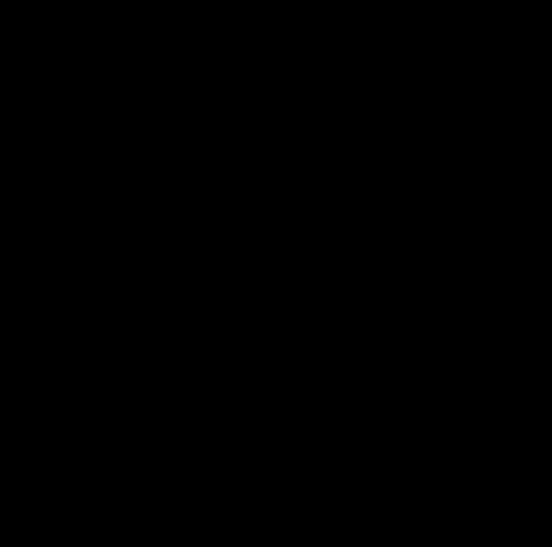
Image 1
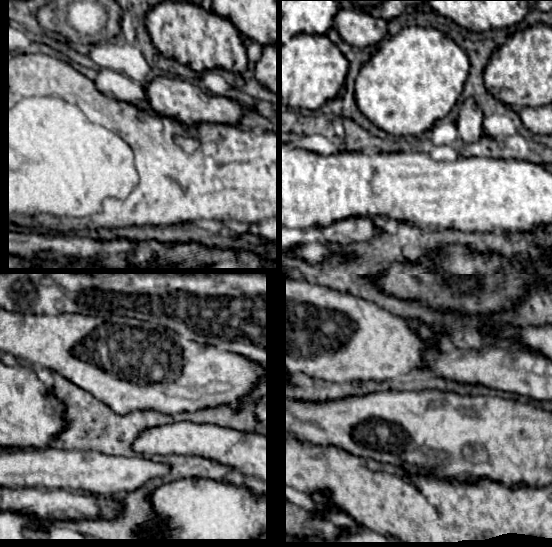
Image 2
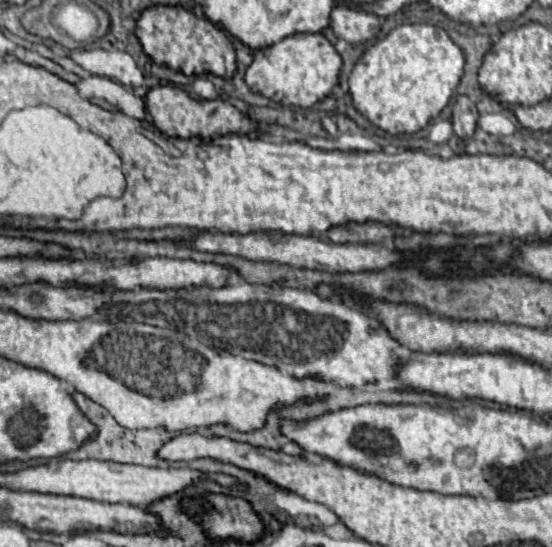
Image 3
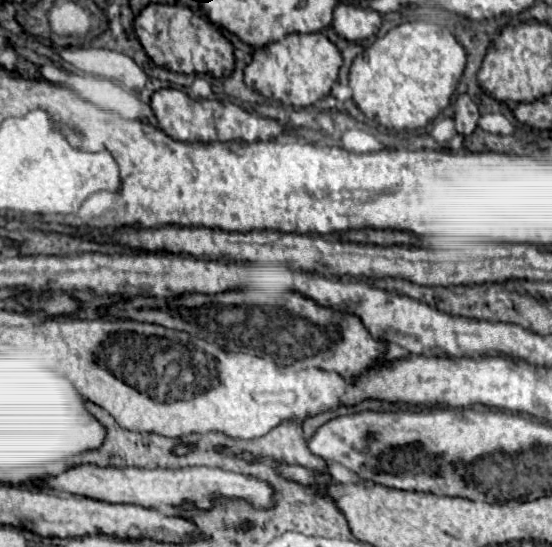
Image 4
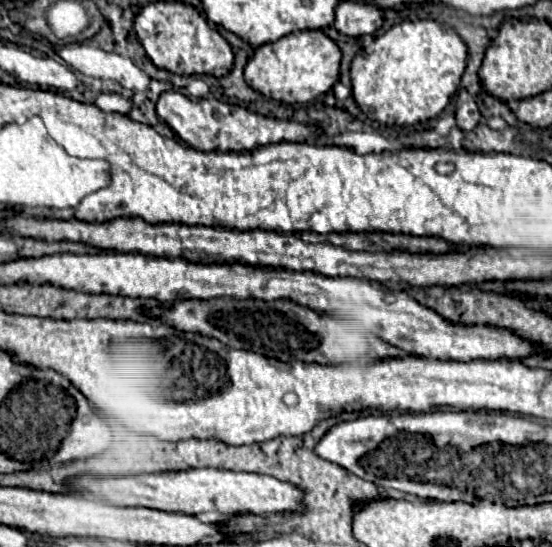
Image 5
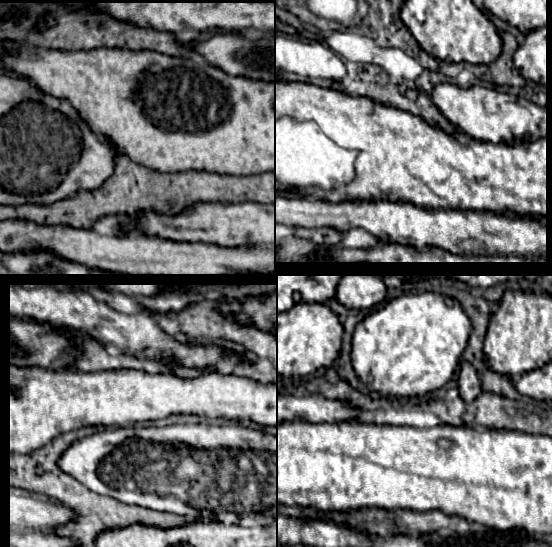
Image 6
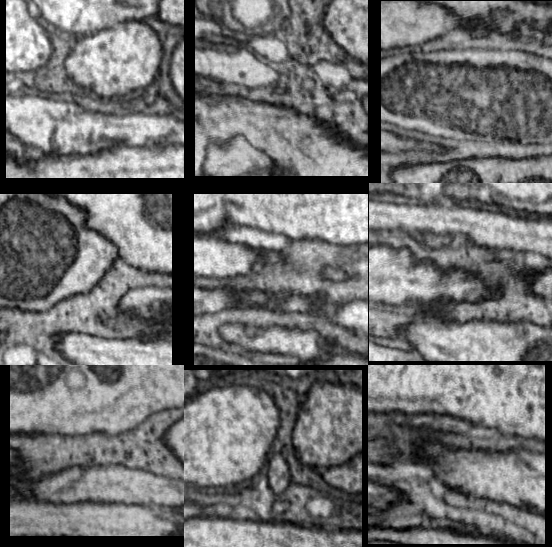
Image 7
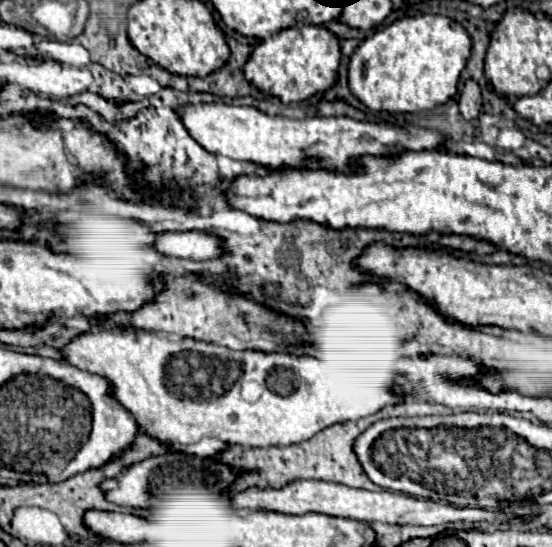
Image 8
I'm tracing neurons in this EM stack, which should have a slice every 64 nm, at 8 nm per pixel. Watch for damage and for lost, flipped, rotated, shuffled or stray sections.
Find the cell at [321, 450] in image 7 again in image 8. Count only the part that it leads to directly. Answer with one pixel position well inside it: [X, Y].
[521, 42]

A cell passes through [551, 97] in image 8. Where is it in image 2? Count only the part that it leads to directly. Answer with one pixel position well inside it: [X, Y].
[549, 120]

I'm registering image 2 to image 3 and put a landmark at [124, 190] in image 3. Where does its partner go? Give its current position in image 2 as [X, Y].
[132, 184]

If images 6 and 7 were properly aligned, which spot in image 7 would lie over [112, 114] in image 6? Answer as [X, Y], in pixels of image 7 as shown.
[102, 213]

